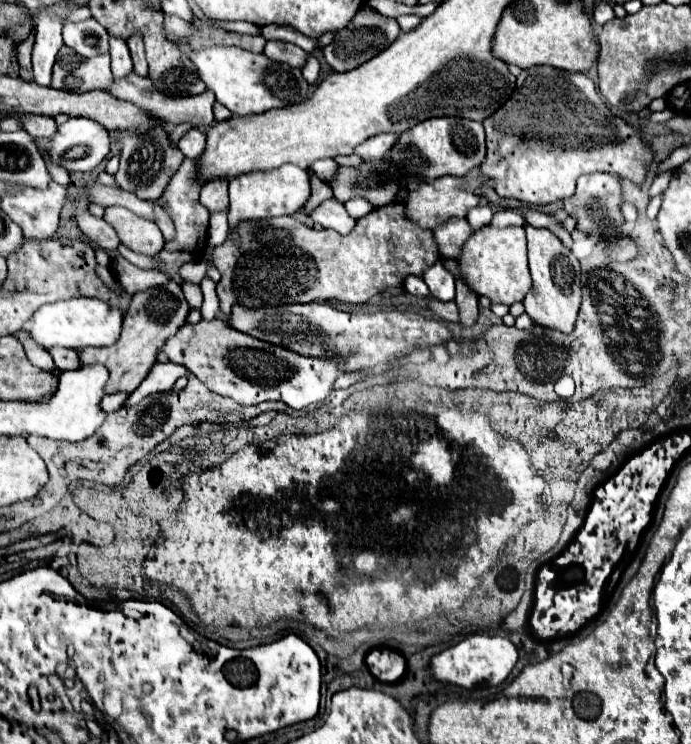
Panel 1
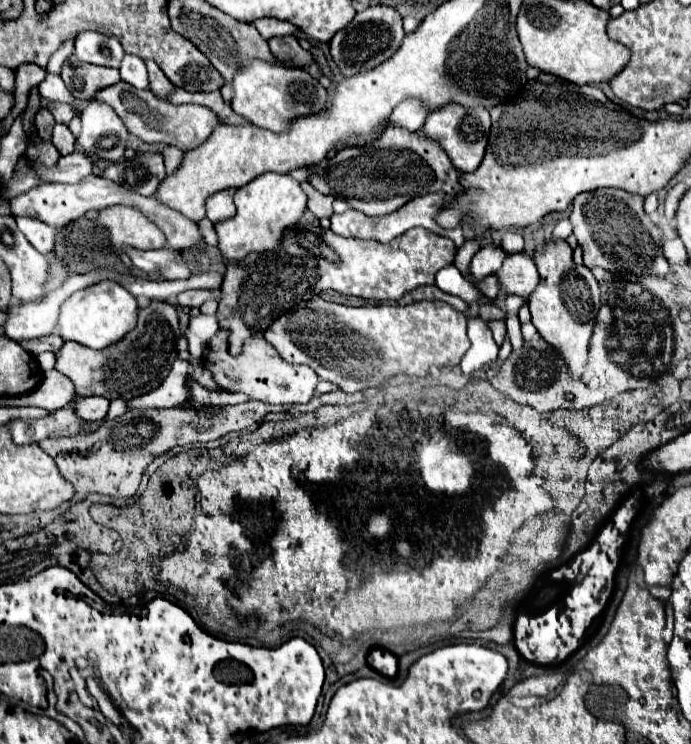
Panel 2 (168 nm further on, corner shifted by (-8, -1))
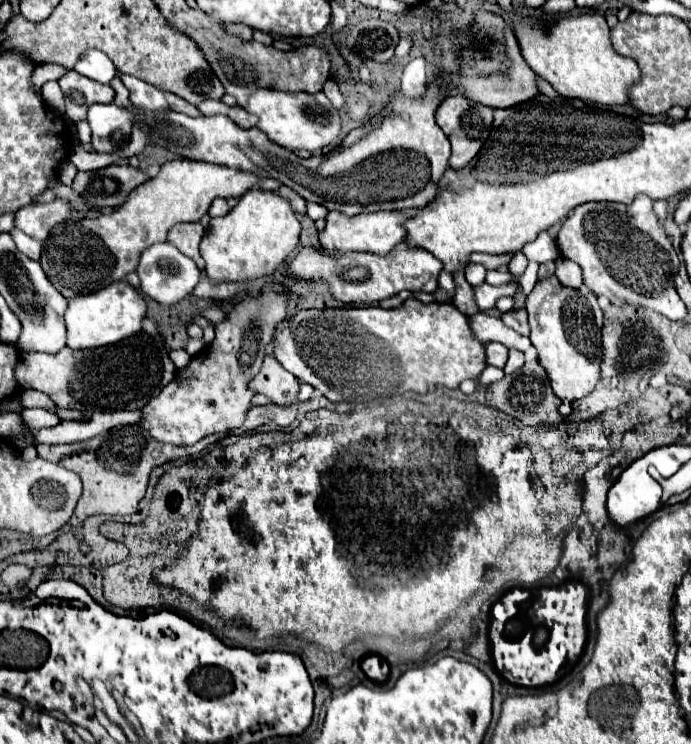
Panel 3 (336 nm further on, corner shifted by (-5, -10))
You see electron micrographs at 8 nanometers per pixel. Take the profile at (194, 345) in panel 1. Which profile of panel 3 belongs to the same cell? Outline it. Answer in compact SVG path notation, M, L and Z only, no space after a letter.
M266 355L260 373L248 381L248 389L266 395L274 405L290 407L298 401L300 383L272 355Z

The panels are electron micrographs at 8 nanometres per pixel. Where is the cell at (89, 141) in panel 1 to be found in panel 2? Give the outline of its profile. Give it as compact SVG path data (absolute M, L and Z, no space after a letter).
M93 100L83 110L81 118L83 130L77 138L77 148L87 156L93 156L93 160L107 158L117 162L127 148L129 132L115 110L105 102Z

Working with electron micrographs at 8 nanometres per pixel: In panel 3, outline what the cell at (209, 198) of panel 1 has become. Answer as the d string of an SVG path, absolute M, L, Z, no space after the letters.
M214 199L214 203L212 203L212 207L210 207L208 215L210 215L210 217L220 217L220 215L226 215L226 213L230 211L230 207L232 207L230 199Z

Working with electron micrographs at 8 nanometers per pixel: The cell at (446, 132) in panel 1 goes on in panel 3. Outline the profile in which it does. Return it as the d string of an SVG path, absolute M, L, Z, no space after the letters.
M448 95L436 109L436 123L438 127L444 131L444 135L448 137L450 145L452 145L452 157L450 157L450 167L454 171L466 167L476 153L480 151L480 147L484 145L484 141L490 135L492 129L492 113L494 109L490 107L470 107L470 103L466 103L466 99L462 99L460 95Z

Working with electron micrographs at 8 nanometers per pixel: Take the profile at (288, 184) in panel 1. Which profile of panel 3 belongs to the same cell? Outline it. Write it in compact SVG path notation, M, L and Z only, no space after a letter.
M250 189L226 217L210 219L210 227L200 243L200 253L206 261L206 273L214 283L250 281L272 275L298 247L298 237L300 221L296 219L290 201L276 191Z

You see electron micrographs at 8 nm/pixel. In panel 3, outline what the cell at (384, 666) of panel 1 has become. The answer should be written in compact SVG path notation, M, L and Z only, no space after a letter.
M378 655L366 657L366 659L362 661L362 669L364 669L364 673L366 673L370 679L374 679L374 681L378 681L378 683L386 681L388 671L390 671L388 663L386 663L382 657L378 657Z

